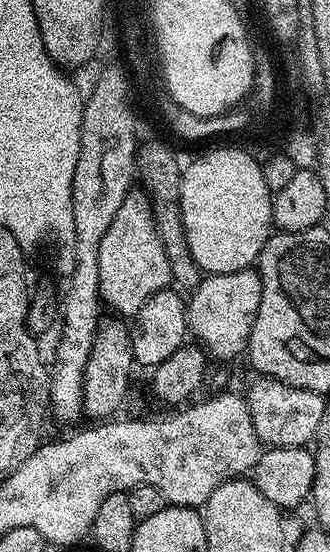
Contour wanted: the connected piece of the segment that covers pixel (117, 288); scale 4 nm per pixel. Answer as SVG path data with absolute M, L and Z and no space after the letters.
M133 189L126 195L101 241L99 281L100 300L121 317L136 315L151 296L166 290L172 282L167 255L158 240L153 210L144 190Z

